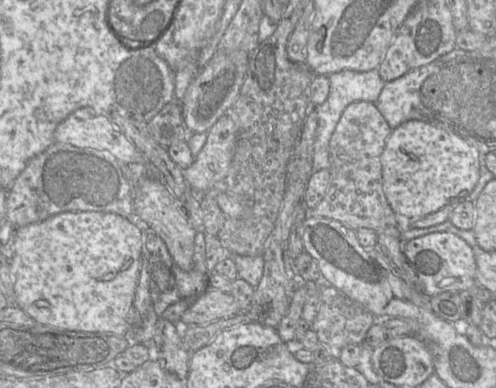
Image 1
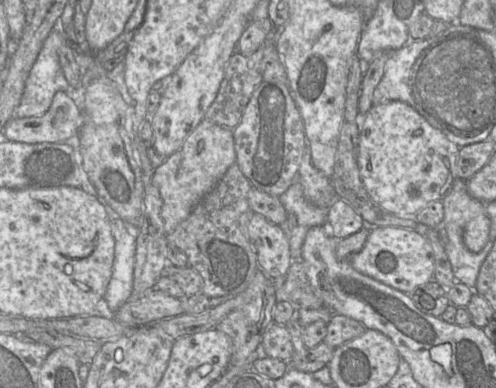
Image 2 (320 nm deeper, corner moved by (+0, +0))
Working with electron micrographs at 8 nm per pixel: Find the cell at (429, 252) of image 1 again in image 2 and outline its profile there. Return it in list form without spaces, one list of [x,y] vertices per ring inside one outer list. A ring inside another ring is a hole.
[[[372,227],[363,249],[350,263],[358,272],[405,293],[413,292],[434,278],[434,252],[429,240],[422,233],[406,228]]]

